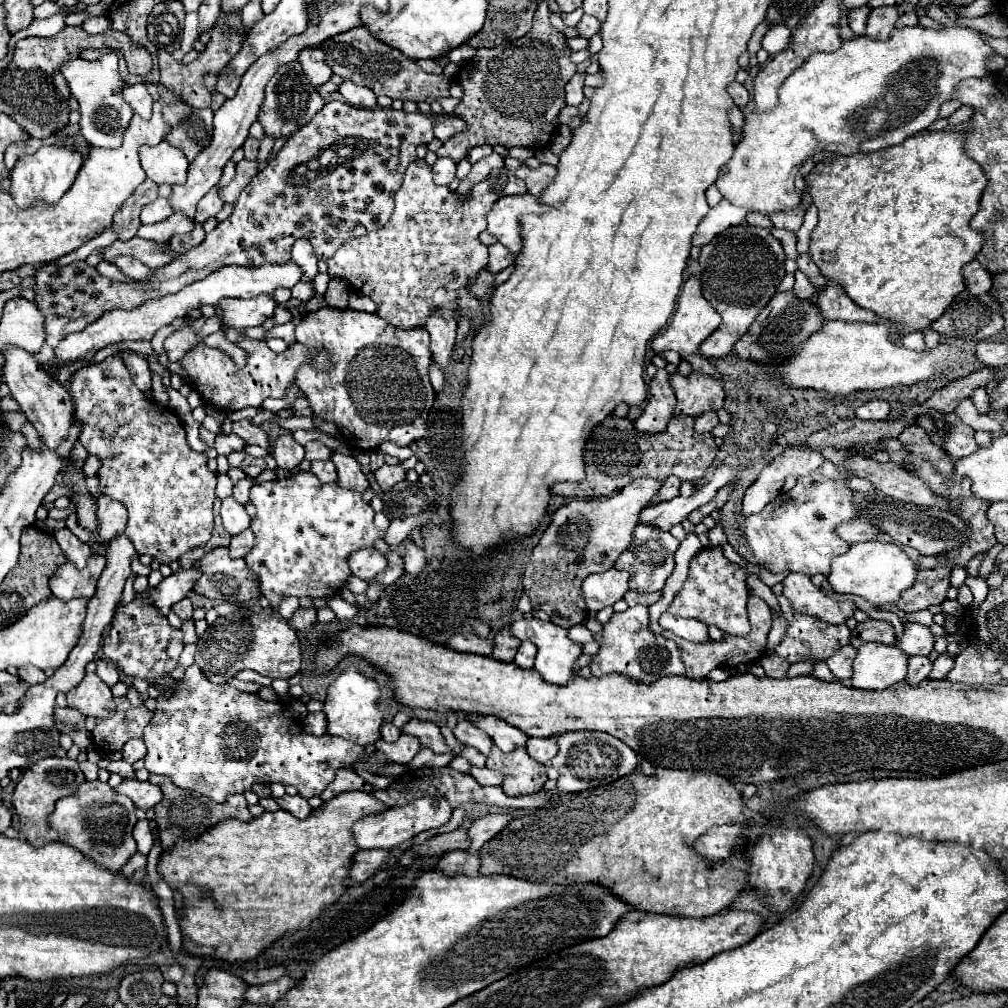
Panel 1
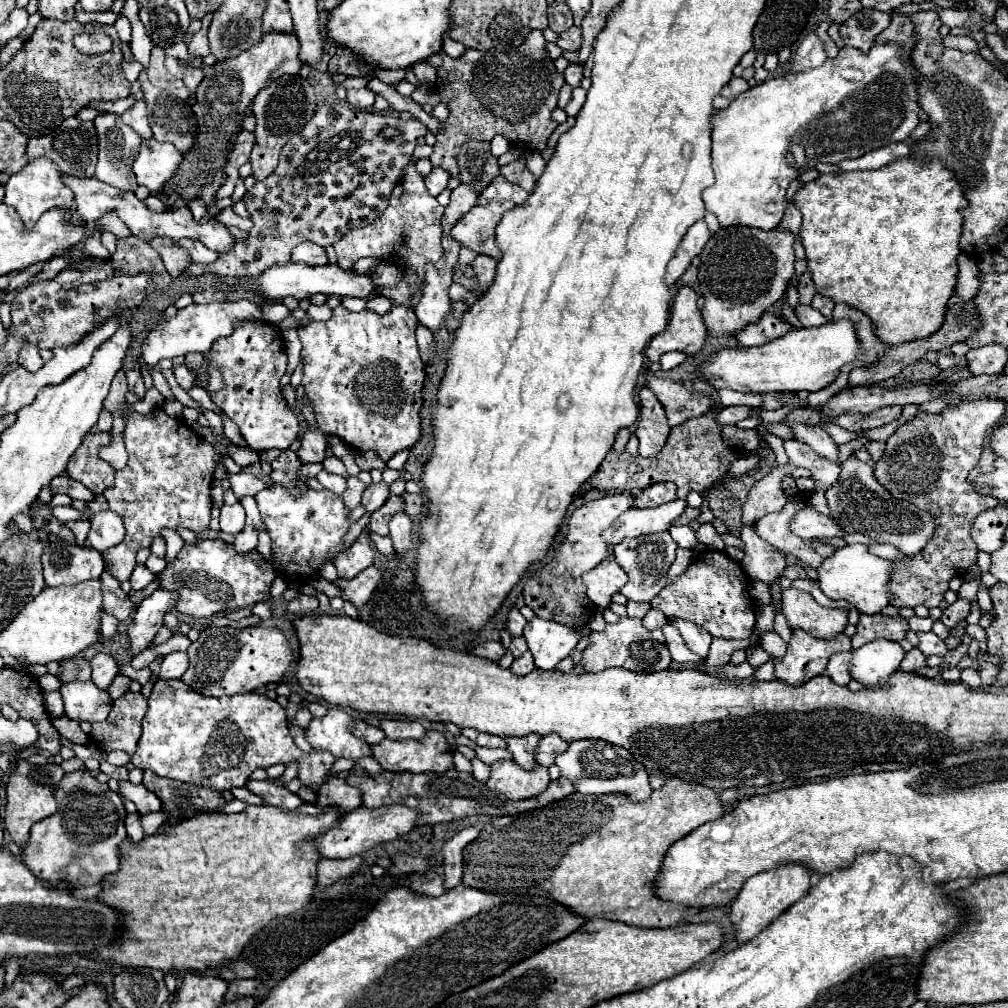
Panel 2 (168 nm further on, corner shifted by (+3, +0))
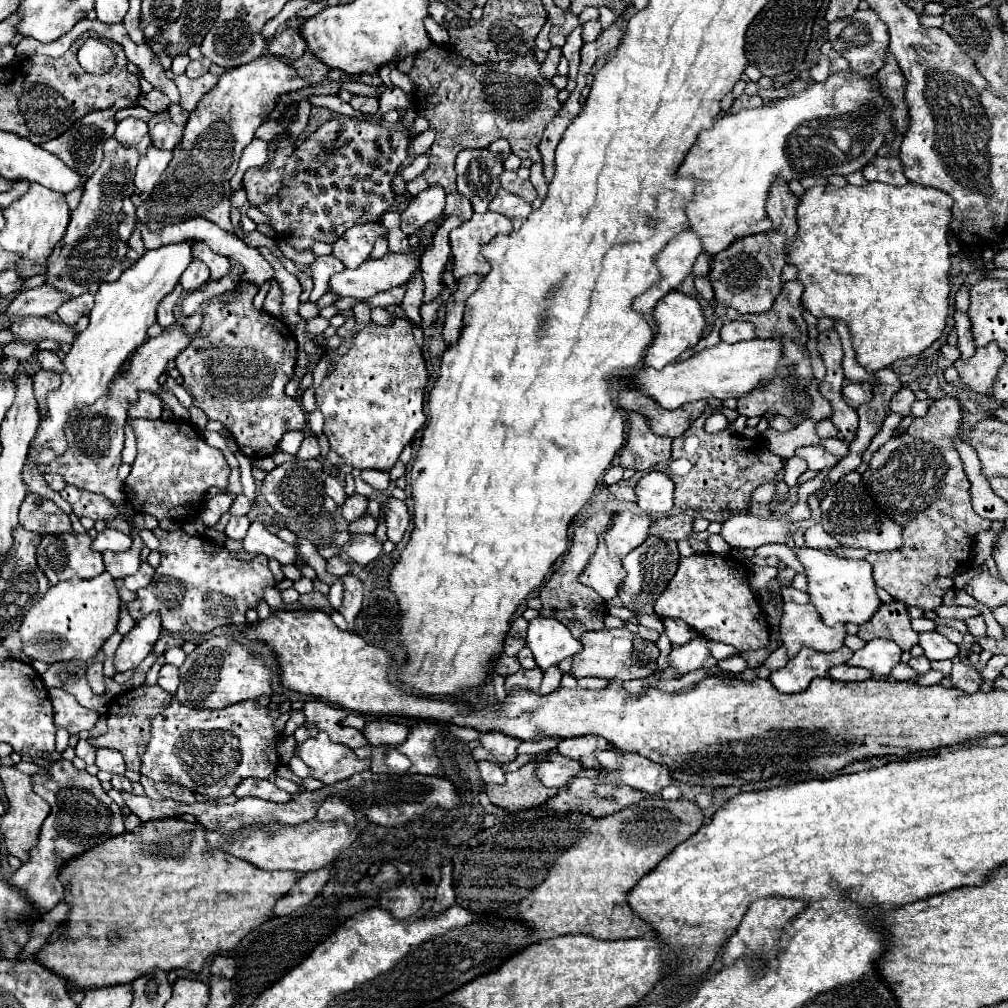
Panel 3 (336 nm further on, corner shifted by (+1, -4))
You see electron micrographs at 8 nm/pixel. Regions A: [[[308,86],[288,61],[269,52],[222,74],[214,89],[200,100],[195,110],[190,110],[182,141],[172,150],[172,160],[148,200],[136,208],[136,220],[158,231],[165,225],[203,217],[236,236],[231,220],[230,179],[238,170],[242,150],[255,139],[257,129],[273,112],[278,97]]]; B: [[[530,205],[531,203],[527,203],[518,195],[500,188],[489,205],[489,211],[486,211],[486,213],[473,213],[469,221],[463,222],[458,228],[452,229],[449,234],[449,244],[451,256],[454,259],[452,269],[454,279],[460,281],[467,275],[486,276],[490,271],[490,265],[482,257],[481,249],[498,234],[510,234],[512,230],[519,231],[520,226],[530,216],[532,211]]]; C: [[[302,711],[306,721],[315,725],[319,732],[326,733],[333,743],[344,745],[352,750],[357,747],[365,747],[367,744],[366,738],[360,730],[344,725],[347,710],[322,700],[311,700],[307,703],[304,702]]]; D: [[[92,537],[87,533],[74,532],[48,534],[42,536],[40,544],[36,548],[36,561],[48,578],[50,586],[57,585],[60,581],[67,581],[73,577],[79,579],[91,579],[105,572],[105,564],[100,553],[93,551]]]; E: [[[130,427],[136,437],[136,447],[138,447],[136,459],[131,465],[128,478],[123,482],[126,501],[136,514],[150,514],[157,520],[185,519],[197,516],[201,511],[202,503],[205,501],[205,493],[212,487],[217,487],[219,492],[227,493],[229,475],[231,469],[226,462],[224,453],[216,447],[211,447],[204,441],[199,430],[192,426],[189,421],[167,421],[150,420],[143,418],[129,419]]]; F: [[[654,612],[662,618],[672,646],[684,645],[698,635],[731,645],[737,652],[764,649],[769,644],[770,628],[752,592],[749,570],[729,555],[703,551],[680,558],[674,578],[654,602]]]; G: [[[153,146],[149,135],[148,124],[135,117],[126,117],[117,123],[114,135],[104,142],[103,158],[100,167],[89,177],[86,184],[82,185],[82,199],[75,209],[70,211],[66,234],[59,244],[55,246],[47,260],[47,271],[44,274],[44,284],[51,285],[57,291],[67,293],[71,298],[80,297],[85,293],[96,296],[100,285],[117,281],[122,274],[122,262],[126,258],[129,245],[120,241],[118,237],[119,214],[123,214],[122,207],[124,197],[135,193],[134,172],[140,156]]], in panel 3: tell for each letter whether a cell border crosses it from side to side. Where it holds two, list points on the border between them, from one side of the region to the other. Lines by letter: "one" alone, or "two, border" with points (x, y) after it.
A: one
B: two, border (489, 211), (503, 214), (510, 221), (513, 229)
C: one
D: one
E: one
F: two, border (662, 618), (670, 616), (684, 620), (698, 634)
G: two, border (112, 136), (123, 145), (133, 147), (139, 156)

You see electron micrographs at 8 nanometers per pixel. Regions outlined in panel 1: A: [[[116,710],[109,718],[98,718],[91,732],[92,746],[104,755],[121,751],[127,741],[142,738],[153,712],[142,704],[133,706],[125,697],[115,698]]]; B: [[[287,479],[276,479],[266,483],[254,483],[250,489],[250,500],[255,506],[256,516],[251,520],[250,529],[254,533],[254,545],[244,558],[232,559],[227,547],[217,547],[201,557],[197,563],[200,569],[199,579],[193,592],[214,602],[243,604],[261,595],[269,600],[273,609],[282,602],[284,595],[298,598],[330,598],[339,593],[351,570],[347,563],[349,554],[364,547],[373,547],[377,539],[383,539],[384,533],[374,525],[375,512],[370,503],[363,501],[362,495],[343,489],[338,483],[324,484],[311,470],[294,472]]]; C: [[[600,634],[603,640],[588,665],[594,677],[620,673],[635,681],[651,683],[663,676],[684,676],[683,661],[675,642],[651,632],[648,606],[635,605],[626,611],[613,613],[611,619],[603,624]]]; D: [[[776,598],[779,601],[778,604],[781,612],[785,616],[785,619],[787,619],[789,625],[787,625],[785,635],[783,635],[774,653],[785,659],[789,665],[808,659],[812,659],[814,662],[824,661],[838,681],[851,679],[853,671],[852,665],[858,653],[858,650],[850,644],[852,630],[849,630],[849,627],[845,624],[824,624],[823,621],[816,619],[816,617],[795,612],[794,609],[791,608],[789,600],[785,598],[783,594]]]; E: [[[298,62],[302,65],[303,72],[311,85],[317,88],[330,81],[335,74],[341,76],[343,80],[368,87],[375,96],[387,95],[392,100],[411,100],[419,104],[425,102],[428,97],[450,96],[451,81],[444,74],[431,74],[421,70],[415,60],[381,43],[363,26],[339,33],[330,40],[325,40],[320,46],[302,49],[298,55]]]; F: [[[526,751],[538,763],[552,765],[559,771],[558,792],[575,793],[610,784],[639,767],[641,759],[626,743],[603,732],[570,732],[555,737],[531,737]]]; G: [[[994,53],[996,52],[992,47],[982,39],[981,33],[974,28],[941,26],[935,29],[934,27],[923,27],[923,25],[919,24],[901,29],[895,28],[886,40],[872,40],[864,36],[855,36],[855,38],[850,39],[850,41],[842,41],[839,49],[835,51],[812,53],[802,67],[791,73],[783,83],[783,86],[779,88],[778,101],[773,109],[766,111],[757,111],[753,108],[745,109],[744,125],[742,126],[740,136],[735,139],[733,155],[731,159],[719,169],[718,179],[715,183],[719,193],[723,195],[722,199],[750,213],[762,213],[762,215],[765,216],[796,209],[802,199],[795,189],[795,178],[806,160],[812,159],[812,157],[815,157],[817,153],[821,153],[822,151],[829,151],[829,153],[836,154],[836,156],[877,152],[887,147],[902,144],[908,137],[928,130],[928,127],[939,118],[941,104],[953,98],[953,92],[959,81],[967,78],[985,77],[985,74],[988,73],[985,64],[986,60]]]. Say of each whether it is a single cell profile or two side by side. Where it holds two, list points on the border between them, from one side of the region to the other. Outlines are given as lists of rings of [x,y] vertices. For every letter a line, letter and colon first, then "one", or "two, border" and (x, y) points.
A: one
B: two, border (244, 557), (246, 564), (258, 577), (259, 589), (262, 594)
C: one
D: two, border (850, 644), (845, 644), (839, 648), (825, 661)
E: two, border (320, 45), (326, 64), (334, 73)
F: two, border (556, 738), (558, 749), (549, 762), (550, 764)
G: one

